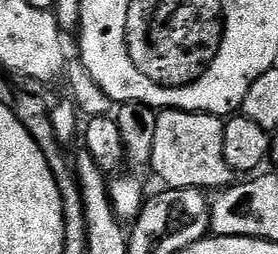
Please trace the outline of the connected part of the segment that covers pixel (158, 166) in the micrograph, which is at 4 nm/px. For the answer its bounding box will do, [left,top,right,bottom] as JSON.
[150,109,233,191]

